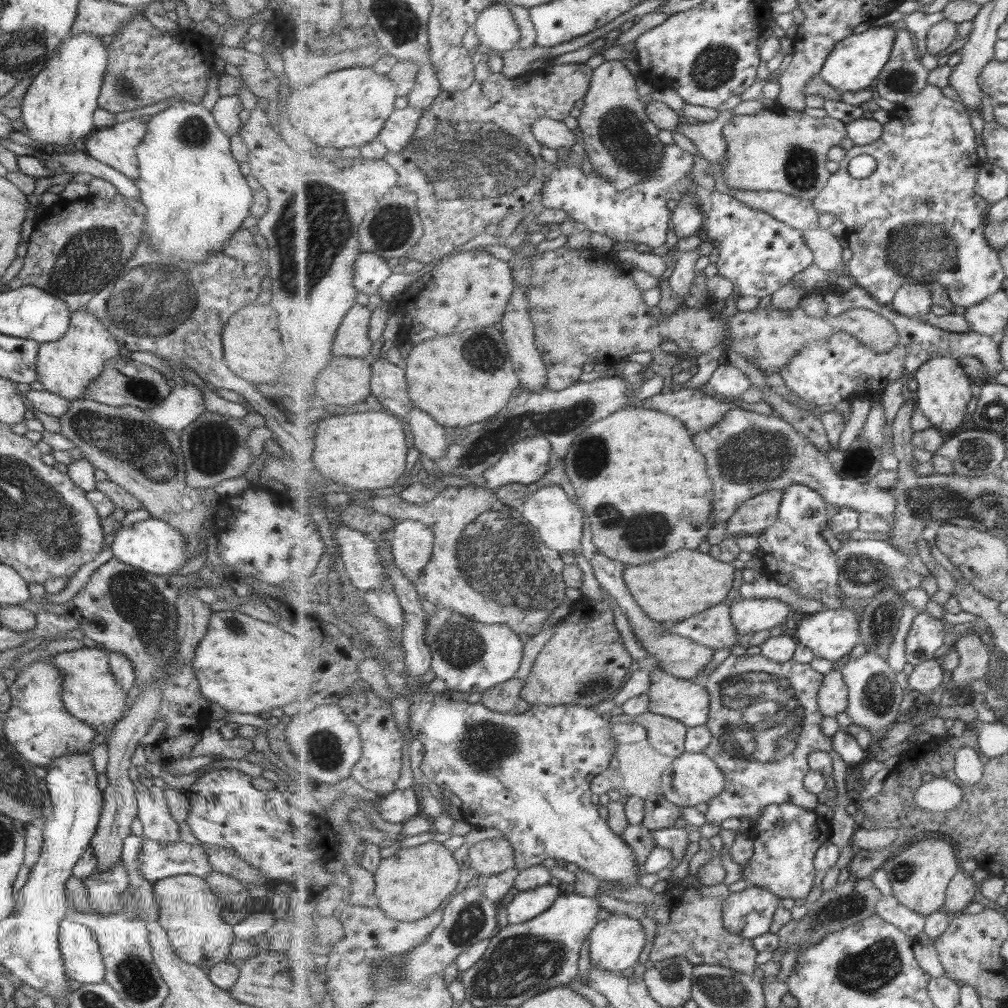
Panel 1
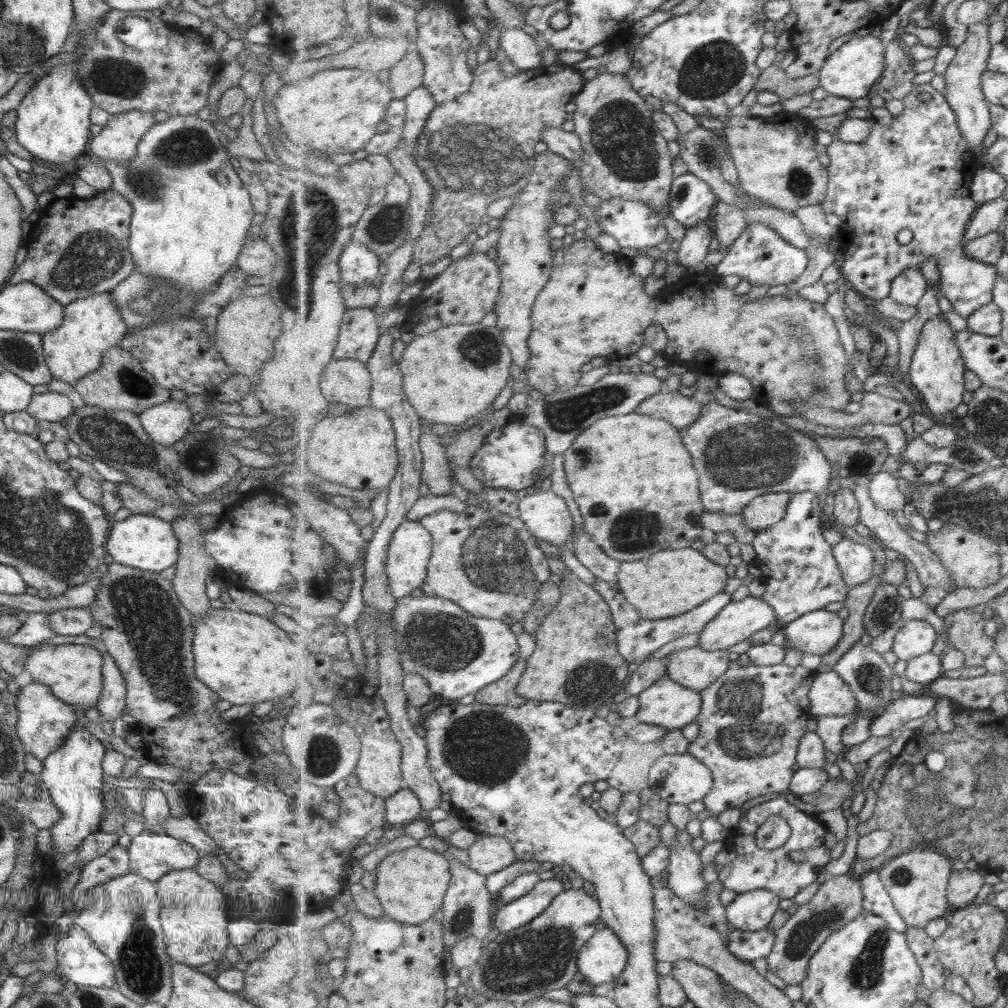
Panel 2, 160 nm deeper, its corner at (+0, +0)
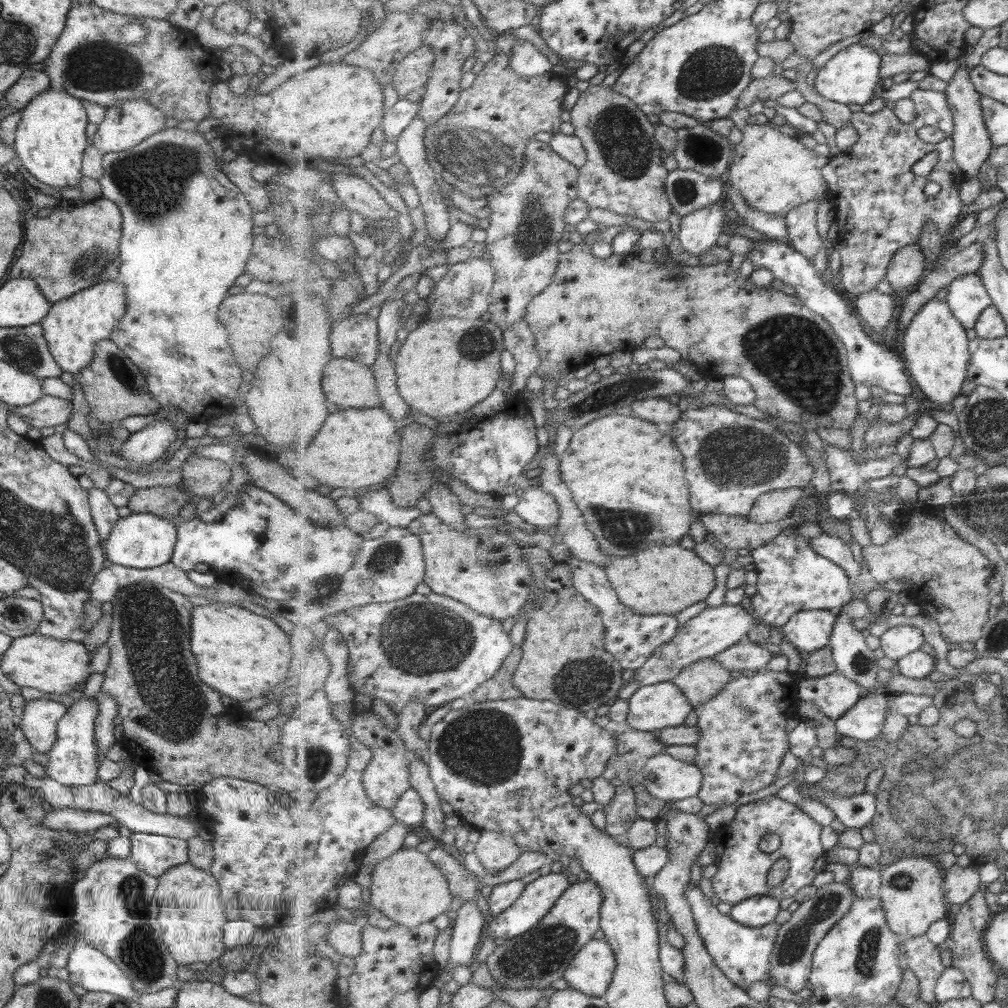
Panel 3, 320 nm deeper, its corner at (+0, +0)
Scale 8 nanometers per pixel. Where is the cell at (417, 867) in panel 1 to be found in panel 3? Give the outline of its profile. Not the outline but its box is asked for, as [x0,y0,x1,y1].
[369,848,454,928]

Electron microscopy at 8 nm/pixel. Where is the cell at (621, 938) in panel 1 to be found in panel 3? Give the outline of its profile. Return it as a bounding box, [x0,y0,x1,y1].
[564,938,618,997]

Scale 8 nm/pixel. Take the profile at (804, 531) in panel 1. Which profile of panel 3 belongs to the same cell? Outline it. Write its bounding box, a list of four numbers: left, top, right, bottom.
[750,520,854,627]

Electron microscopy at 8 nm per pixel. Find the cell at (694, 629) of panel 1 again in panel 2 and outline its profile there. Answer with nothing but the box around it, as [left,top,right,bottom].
[593,577,732,665]

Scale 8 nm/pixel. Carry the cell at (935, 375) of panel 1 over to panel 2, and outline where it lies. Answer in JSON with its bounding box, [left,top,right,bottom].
[909,315,966,413]

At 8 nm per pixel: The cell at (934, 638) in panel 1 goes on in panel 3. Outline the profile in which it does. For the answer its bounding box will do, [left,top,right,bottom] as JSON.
[879,625,925,661]

